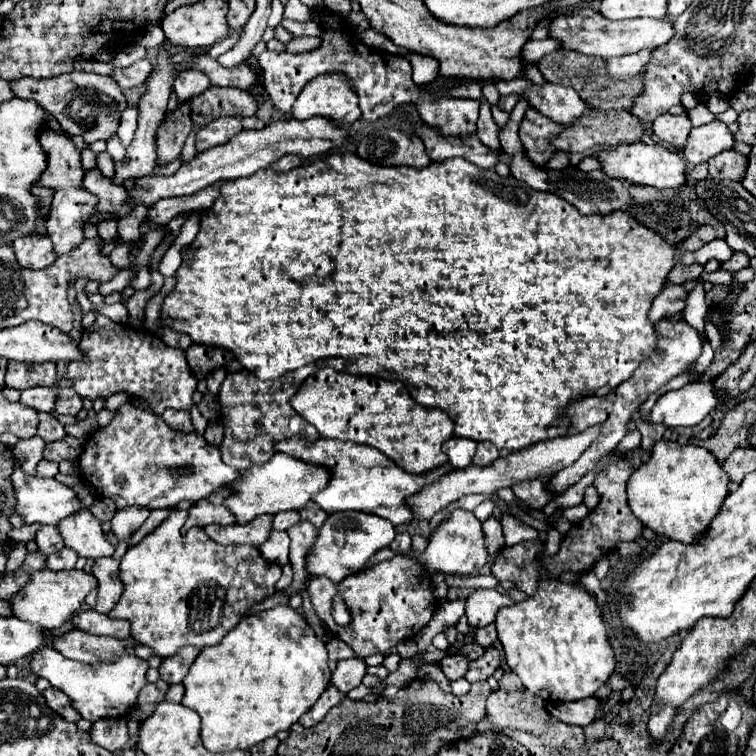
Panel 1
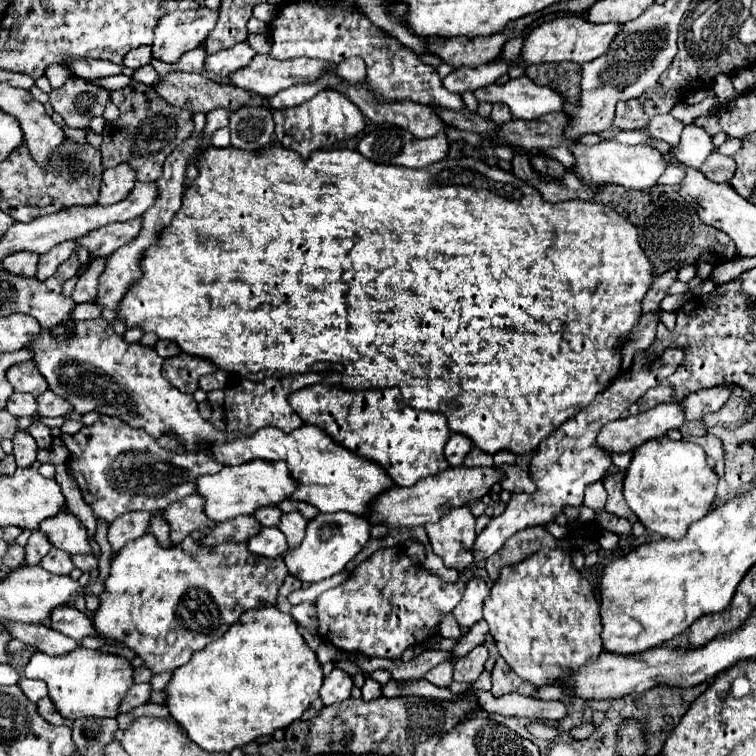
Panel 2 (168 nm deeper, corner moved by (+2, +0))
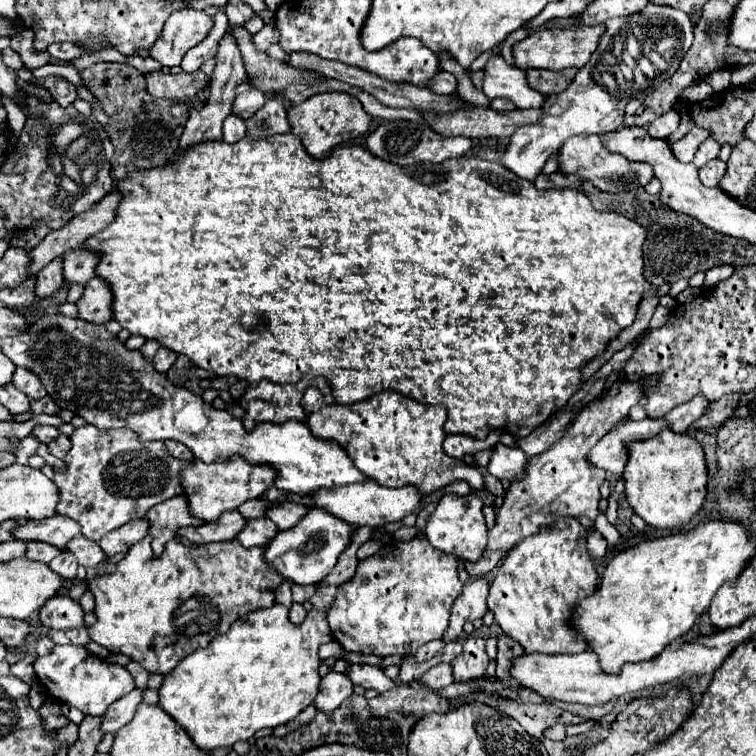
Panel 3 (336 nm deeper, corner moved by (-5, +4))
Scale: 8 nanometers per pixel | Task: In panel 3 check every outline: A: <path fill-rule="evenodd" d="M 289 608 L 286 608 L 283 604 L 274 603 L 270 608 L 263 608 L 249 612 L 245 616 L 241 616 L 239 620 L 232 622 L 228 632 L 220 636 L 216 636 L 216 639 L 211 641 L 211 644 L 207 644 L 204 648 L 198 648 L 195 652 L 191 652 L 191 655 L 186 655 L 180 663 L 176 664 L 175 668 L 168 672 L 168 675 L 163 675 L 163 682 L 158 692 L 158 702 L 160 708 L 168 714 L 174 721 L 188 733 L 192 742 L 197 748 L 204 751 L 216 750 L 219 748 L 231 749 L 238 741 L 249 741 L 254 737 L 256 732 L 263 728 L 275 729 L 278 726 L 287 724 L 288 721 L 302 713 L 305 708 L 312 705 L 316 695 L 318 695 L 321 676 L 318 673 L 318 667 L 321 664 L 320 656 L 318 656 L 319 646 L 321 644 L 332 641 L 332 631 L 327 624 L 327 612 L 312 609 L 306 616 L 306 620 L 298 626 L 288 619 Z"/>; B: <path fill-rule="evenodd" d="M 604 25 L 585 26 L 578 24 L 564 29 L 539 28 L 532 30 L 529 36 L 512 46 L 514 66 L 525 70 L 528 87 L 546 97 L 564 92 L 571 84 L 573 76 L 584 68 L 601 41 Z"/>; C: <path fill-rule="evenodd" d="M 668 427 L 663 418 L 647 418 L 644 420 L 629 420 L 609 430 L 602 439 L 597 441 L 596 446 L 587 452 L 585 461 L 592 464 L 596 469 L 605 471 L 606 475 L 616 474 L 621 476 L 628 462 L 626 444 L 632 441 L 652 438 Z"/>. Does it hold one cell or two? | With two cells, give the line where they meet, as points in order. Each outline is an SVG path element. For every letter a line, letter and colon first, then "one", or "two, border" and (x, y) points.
A: one
B: two, border (577, 70), (573, 67), (566, 67), (562, 70), (533, 67), (525, 71)
C: one

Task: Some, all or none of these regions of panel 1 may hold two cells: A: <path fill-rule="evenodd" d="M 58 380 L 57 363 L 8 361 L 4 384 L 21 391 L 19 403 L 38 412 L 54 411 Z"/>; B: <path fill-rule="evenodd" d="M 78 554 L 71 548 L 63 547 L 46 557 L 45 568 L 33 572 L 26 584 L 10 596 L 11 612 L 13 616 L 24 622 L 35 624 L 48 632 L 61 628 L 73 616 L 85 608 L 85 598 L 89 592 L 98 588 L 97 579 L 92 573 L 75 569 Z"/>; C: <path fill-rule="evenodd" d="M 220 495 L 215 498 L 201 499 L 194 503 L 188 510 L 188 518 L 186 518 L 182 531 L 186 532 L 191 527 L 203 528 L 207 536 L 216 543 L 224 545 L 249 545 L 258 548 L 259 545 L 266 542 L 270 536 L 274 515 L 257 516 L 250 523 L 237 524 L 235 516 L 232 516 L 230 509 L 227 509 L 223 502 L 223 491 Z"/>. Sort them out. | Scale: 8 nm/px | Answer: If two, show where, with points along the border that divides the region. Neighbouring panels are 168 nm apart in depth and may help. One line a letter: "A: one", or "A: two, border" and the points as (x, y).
A: two, border (55, 386), (35, 385), (33, 387), (26, 387), (21, 391)
B: two, border (45, 567), (54, 570), (74, 569)
C: two, border (236, 523), (211, 523), (205, 528)

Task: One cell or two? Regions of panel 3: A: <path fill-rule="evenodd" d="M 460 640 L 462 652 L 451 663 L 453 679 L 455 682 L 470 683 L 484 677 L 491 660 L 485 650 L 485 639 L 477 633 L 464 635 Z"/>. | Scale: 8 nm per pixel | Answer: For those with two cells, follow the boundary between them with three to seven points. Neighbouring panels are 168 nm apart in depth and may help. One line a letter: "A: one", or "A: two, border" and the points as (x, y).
A: one

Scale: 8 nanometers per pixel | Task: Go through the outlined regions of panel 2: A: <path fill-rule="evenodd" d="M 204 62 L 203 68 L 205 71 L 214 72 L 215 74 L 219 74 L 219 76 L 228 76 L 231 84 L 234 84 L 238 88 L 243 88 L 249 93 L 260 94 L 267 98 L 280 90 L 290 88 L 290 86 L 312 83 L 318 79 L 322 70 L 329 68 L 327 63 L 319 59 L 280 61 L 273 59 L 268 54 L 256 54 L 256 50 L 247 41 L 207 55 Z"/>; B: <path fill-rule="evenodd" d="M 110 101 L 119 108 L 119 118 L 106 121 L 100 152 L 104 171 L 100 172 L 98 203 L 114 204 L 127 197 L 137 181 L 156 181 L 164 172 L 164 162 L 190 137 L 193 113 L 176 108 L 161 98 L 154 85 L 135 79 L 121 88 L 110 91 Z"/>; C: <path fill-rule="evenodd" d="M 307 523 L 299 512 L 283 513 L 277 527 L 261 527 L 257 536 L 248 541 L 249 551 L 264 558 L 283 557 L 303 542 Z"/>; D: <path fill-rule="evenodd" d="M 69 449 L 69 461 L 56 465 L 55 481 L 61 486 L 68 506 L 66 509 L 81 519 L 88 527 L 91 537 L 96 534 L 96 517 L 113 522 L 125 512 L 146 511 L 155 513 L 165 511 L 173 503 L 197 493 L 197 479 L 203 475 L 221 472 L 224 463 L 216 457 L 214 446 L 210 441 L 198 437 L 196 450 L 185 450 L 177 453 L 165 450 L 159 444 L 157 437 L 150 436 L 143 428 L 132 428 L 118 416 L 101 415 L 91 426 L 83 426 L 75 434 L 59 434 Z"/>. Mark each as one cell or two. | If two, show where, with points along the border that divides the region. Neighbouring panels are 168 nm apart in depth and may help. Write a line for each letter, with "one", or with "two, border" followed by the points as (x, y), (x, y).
A: two, border (256, 55), (242, 67), (238, 67), (227, 75)
B: two, border (104, 169), (126, 161), (136, 173), (137, 180)
C: two, border (275, 527), (286, 539), (289, 549)
D: two, border (67, 463), (67, 469), (78, 486), (82, 499), (96, 516)

